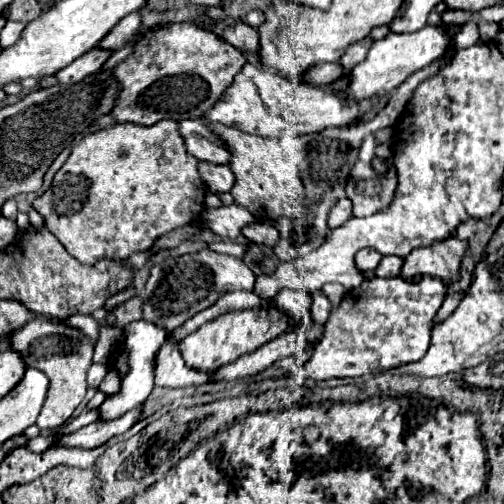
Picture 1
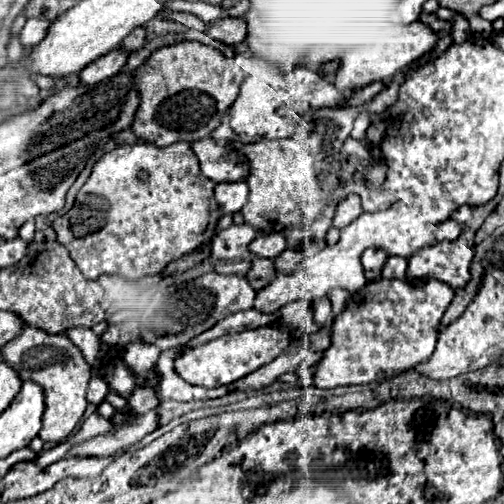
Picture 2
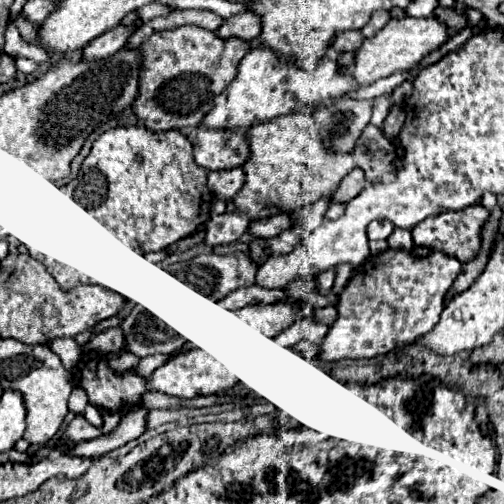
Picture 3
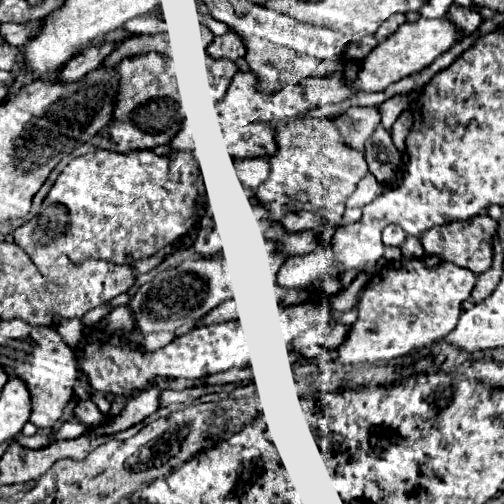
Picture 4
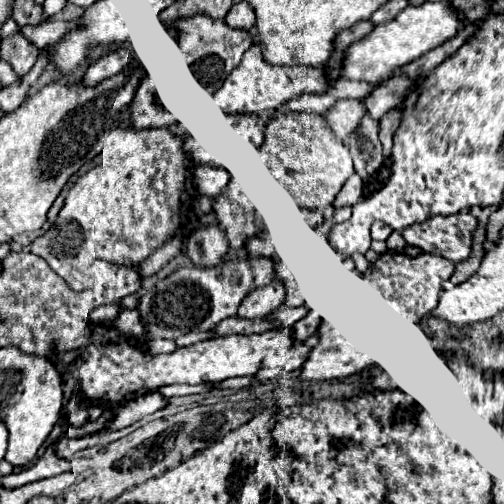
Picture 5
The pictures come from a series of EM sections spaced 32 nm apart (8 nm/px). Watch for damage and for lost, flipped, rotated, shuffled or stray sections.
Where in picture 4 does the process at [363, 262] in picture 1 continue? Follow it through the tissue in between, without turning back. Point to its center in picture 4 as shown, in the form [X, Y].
[393, 235]

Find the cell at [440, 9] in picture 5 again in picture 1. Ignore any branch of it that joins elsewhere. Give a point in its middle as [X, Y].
[392, 61]

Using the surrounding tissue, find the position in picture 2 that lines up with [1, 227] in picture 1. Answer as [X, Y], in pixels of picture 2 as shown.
[17, 246]

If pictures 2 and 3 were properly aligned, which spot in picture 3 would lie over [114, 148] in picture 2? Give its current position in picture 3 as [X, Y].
[113, 127]

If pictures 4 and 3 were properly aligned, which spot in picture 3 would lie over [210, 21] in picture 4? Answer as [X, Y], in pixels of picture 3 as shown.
[217, 4]

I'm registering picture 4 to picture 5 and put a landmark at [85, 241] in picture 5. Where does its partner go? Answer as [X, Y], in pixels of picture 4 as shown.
[67, 228]

